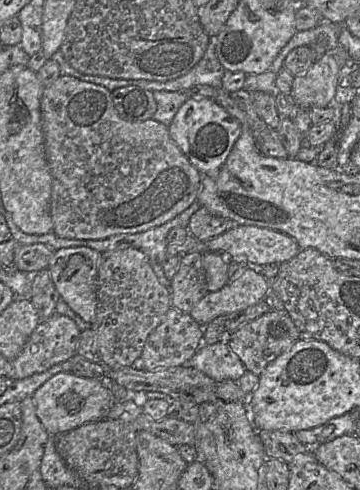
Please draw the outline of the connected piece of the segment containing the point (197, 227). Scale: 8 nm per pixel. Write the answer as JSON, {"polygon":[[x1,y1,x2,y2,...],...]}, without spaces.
{"polygon":[[201,206,191,215,187,230,198,241,206,241,238,226,241,225,231,219,220,217]]}

